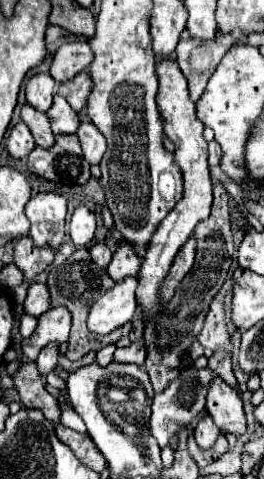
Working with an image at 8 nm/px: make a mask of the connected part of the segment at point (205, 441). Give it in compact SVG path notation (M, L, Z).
M211 416L203 418L197 428L193 430L193 436L195 436L195 442L199 444L199 448L203 450L211 450L215 446L215 440L219 438L221 430L215 426L215 422L211 420Z

